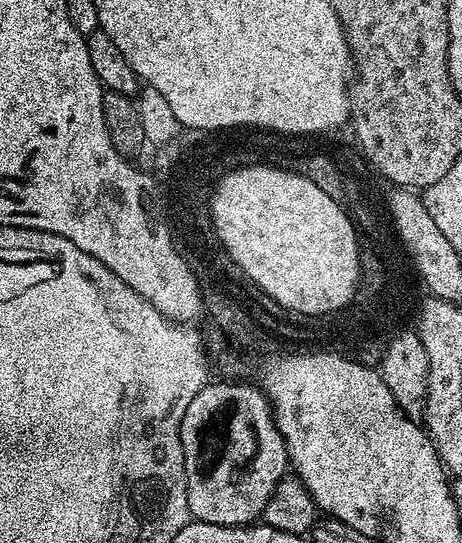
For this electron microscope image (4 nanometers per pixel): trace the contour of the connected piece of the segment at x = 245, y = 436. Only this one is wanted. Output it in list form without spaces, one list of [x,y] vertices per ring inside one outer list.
[[[207,382],[200,393],[192,397],[188,409],[184,409],[180,441],[184,449],[188,509],[197,522],[244,527],[261,520],[268,497],[272,497],[276,485],[280,485],[282,478],[288,474],[290,461],[284,437],[274,420],[274,409],[261,386]]]

